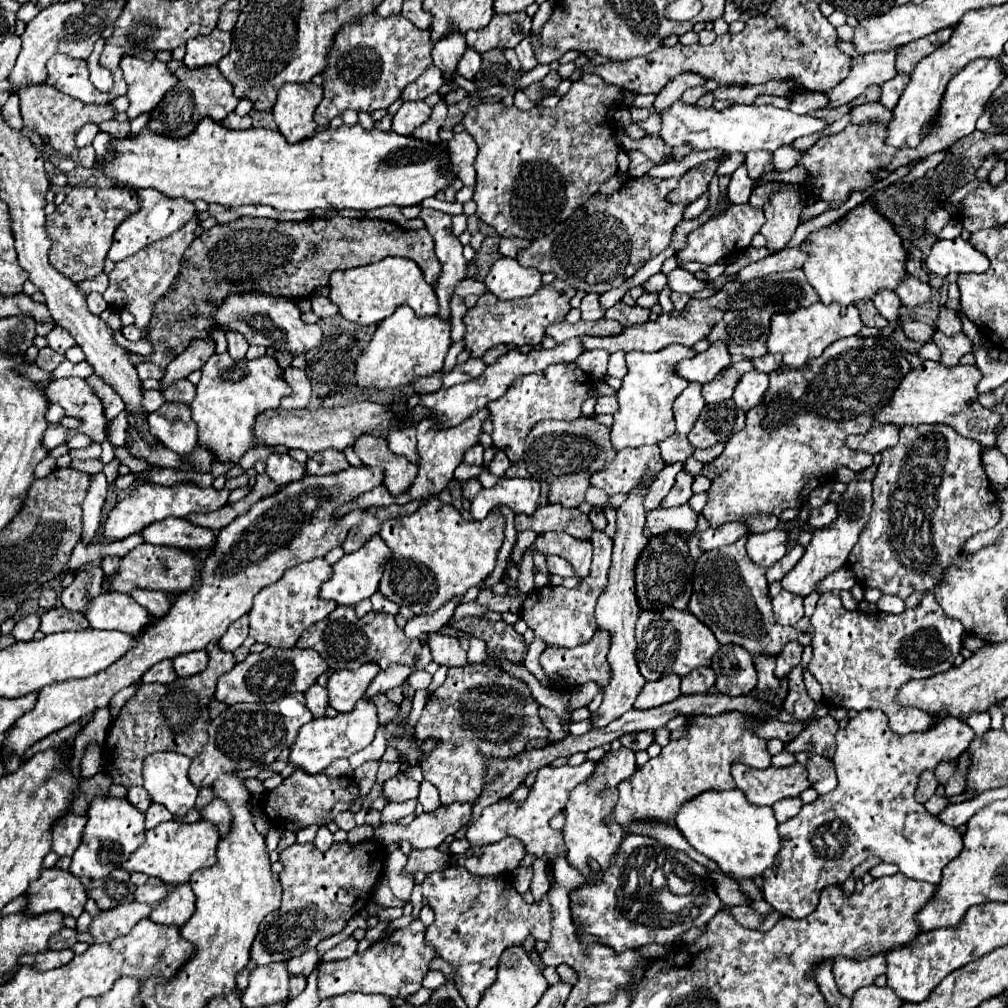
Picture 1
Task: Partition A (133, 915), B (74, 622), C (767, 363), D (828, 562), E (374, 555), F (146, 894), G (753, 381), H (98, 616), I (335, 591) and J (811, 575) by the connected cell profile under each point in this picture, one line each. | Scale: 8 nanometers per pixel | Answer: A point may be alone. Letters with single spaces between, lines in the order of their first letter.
A
B
C
D J
E I
F
G
H

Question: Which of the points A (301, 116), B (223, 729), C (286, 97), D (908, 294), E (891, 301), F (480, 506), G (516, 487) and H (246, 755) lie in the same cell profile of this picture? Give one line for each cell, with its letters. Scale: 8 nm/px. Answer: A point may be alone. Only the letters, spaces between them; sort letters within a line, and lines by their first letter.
A C
B H
D
E
F G

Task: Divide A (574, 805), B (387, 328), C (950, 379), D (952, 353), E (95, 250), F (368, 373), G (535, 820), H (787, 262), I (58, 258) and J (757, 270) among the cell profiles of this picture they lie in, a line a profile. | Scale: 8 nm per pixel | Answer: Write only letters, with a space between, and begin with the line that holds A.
A
B F
C
D
E I
G
H J

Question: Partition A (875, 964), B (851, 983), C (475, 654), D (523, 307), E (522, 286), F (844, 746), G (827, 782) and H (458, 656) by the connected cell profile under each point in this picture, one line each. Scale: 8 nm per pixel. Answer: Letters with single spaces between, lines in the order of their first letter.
A B
C
D
E
F
G
H

